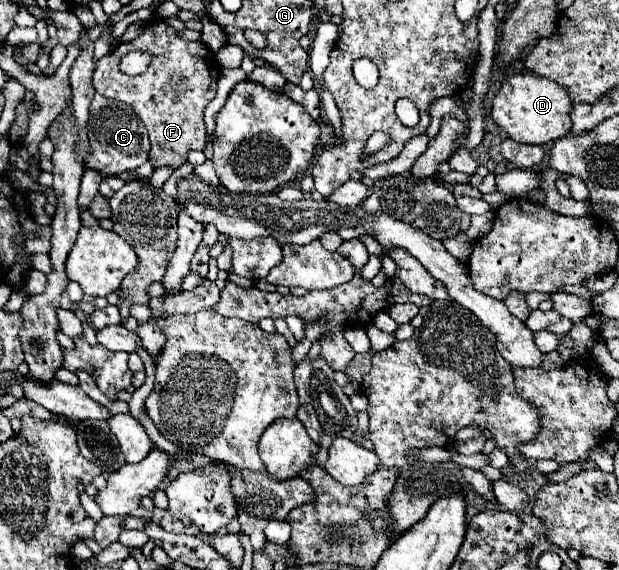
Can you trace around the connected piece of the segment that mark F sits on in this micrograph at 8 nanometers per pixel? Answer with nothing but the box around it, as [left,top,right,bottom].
[93,21,221,169]

